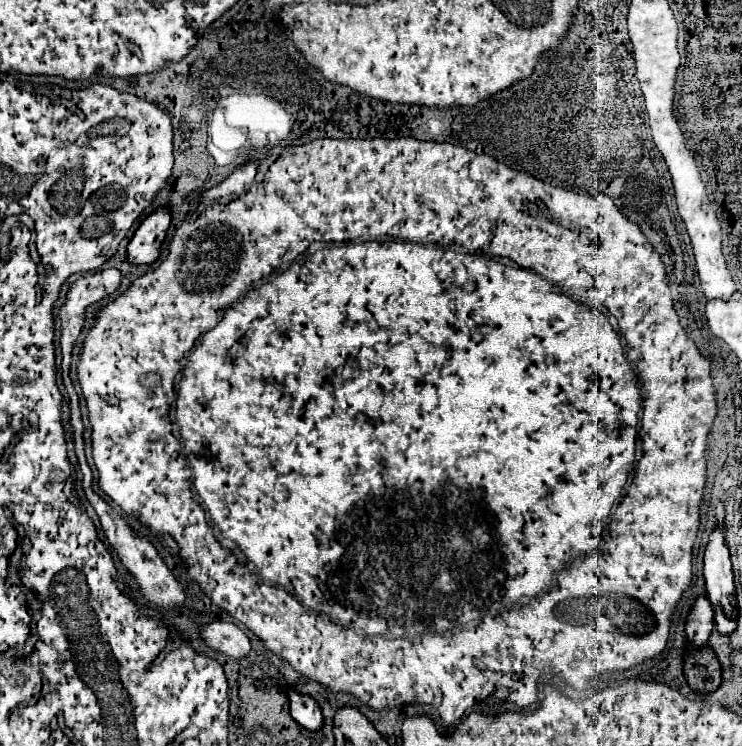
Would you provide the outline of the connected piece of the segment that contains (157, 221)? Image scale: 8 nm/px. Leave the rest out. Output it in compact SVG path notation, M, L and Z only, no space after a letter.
M161 206L143 218L127 246L129 260L133 264L151 264L159 256L161 242L165 238L169 222L171 222L169 206Z

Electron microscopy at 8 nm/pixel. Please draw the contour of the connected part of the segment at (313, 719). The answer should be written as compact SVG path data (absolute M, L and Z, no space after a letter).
M289 690L291 702L291 716L307 730L321 730L323 728L323 714L319 704L311 696L303 696L295 690Z

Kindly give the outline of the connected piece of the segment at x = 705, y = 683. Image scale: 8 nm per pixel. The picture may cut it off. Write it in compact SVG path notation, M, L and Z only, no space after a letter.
M703 646L701 650L687 648L685 652L685 678L693 692L711 694L719 688L721 666L715 654Z

